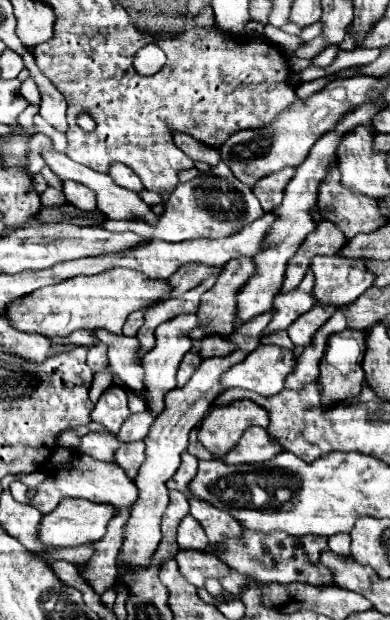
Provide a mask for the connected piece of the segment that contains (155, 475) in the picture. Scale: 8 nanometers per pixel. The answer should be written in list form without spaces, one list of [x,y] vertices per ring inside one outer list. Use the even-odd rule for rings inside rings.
[[[264,312],[262,316],[252,318],[250,322],[242,324],[238,328],[238,332],[234,332],[230,336],[230,340],[236,344],[236,352],[232,352],[232,356],[226,358],[206,358],[202,360],[200,368],[194,372],[192,380],[182,386],[182,388],[174,388],[172,392],[168,392],[166,396],[166,408],[160,416],[156,416],[154,424],[150,426],[148,436],[144,438],[146,442],[146,460],[140,466],[140,472],[134,480],[134,484],[138,486],[138,500],[136,506],[130,512],[130,518],[124,526],[124,544],[118,552],[116,564],[118,564],[118,574],[116,574],[116,586],[122,586],[128,590],[128,582],[122,578],[124,576],[124,568],[126,566],[142,566],[148,568],[150,566],[150,558],[156,552],[162,534],[160,534],[160,522],[164,516],[164,510],[168,506],[168,488],[166,482],[168,478],[174,476],[174,472],[180,466],[180,454],[188,448],[188,434],[190,430],[202,422],[202,418],[210,412],[216,394],[220,392],[220,376],[232,368],[234,364],[242,362],[252,350],[256,350],[260,346],[260,334],[266,328],[266,324],[270,322],[272,312]]]

